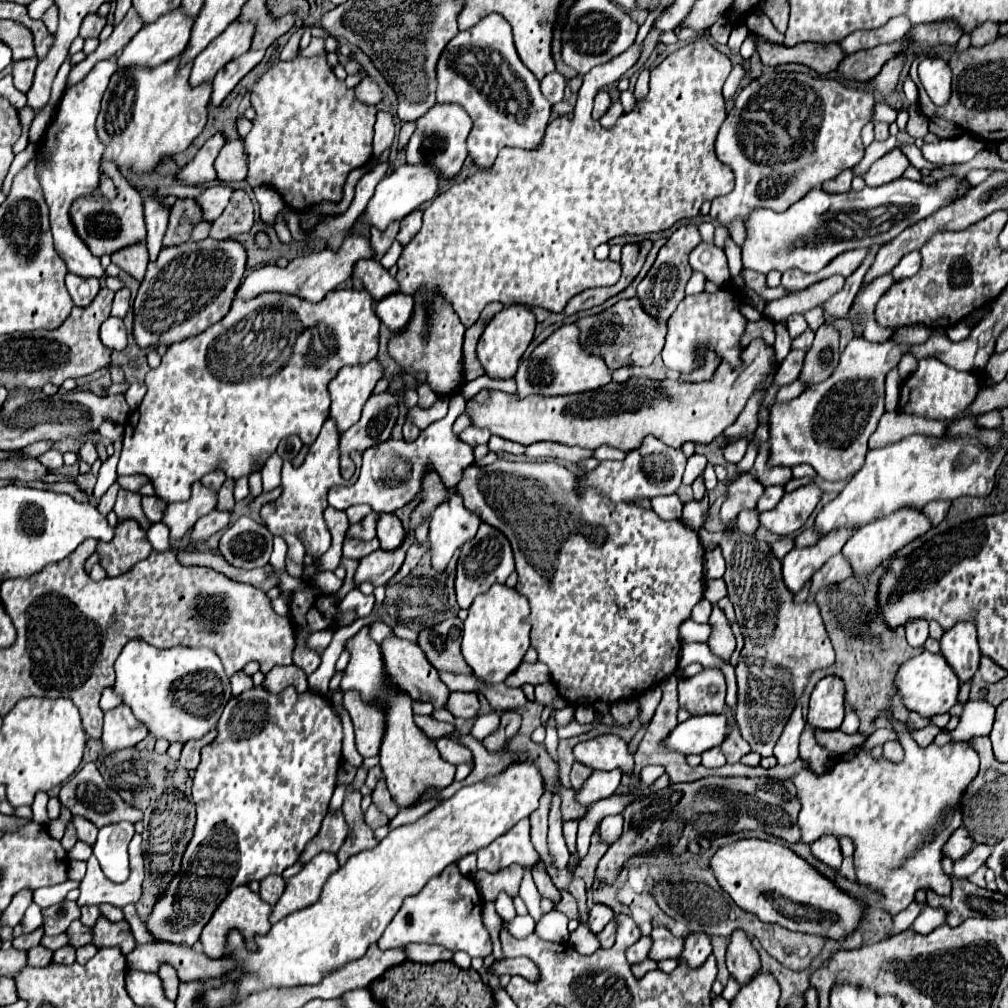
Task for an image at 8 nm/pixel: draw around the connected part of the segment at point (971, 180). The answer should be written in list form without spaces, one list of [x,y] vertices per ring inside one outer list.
[[[986,169],[972,170],[966,175],[965,180],[971,187],[975,187],[976,185],[982,183],[982,181],[986,180],[992,173],[995,172],[996,170]]]

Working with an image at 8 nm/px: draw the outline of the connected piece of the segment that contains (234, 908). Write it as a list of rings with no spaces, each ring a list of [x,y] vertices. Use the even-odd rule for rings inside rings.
[[[246,885],[232,889],[232,891],[228,893],[228,897],[220,903],[220,907],[216,909],[216,913],[212,915],[210,923],[208,923],[208,925],[204,927],[204,931],[202,931],[202,937],[200,937],[202,951],[204,951],[210,959],[222,959],[222,957],[226,957],[226,953],[228,953],[228,951],[226,951],[226,937],[228,937],[228,933],[230,933],[232,929],[240,931],[246,941],[254,941],[256,935],[266,935],[266,933],[270,931],[270,927],[272,927],[270,921],[268,921],[270,913],[272,913],[272,907],[270,907],[266,901],[262,901],[258,893],[250,891]]]

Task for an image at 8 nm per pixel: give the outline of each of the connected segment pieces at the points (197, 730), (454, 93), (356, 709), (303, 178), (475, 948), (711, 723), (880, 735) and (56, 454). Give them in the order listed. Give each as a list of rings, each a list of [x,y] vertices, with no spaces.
[[[130,641],[122,649],[114,669],[114,691],[122,695],[136,719],[142,721],[156,739],[166,739],[168,743],[184,743],[212,731],[226,701],[230,701],[230,679],[224,673],[220,657],[206,647],[178,645],[156,649],[144,641]]]
[[[492,13],[484,17],[478,25],[468,31],[458,33],[450,45],[446,45],[440,61],[438,61],[438,103],[460,103],[474,121],[472,133],[468,137],[468,153],[480,169],[490,169],[498,151],[502,147],[520,147],[520,149],[534,149],[542,143],[546,133],[546,125],[552,113],[552,103],[540,91],[540,83],[530,69],[520,61],[514,41],[512,29],[502,19],[502,15]]]
[[[354,689],[344,693],[344,707],[354,725],[358,753],[362,757],[378,755],[382,745],[382,729],[386,729],[386,713],[382,713],[382,707],[362,701],[360,693]]]
[[[294,57],[290,61],[274,63],[252,87],[250,103],[256,111],[252,129],[244,137],[244,149],[248,157],[246,181],[250,187],[272,187],[280,193],[284,203],[292,211],[306,211],[322,201],[338,203],[342,199],[342,187],[350,171],[364,167],[372,159],[372,137],[376,123],[376,107],[356,99],[354,89],[348,89],[344,81],[336,79],[326,57]]]
[[[456,865],[442,871],[442,881],[428,881],[424,889],[408,897],[378,939],[380,949],[406,947],[410,943],[444,945],[450,951],[466,951],[470,957],[488,957],[492,953],[492,939],[482,923],[482,899],[472,879],[462,877]]]
[[[724,713],[720,715],[700,715],[690,717],[688,721],[680,723],[664,741],[668,749],[680,751],[684,755],[702,755],[708,749],[722,745],[730,733],[730,723]]]
[[[878,729],[874,735],[870,735],[870,737],[866,739],[864,747],[858,749],[858,751],[870,751],[872,747],[876,747],[876,745],[884,745],[884,743],[890,741],[890,739],[896,739],[896,733],[894,733],[892,729]]]
[[[50,449],[48,453],[40,455],[40,457],[38,457],[38,461],[40,461],[46,469],[50,469],[50,471],[60,469],[60,467],[64,465],[64,463],[62,463],[62,453],[60,453],[60,451],[56,451],[56,449]]]

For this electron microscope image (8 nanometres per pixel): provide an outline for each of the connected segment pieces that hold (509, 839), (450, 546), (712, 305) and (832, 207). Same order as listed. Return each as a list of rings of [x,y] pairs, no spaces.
[[[528,819],[518,821],[518,825],[500,835],[488,847],[480,849],[476,855],[478,855],[478,869],[484,869],[488,873],[498,873],[500,869],[506,869],[512,863],[518,863],[524,869],[532,871],[540,861],[540,855],[536,853],[530,841]]]
[[[450,493],[448,499],[436,507],[430,519],[430,543],[432,565],[442,571],[452,559],[454,551],[470,541],[478,531],[480,519],[462,505],[458,493]]]
[[[732,289],[718,291],[714,295],[710,293],[700,293],[700,295],[690,295],[684,297],[684,301],[678,305],[674,315],[668,319],[668,335],[666,335],[666,345],[662,349],[662,361],[668,369],[674,369],[678,373],[690,373],[696,369],[696,357],[694,351],[702,343],[710,343],[724,361],[730,365],[738,367],[740,365],[740,337],[746,327],[746,319],[738,311],[740,305],[740,295]]]
[[[954,175],[938,181],[938,185],[916,183],[902,177],[880,187],[864,187],[858,193],[846,191],[836,195],[824,189],[810,189],[806,197],[782,213],[754,209],[744,223],[746,241],[742,243],[742,265],[762,275],[768,275],[772,269],[780,273],[788,269],[818,273],[844,251],[892,241],[906,227],[948,205],[960,185],[966,183],[958,181]]]

